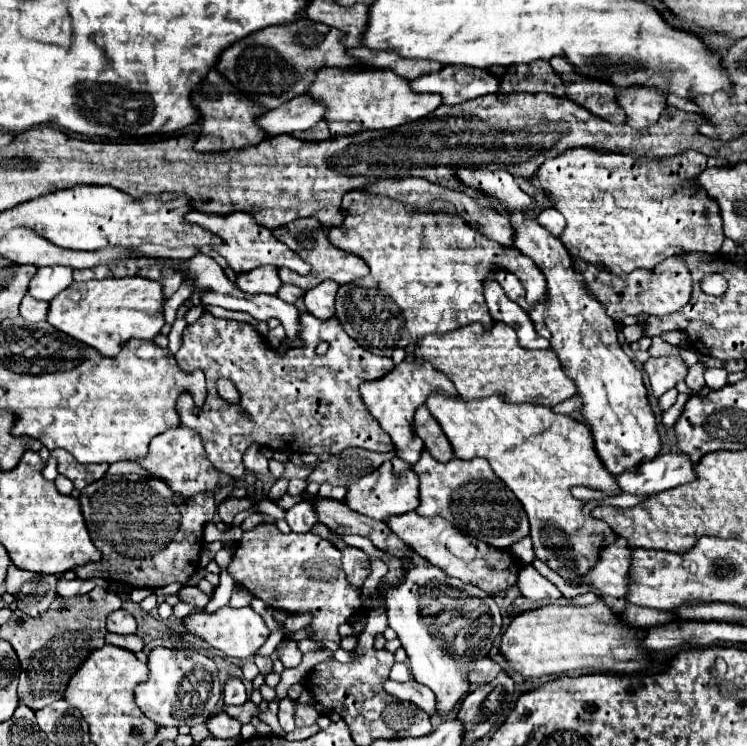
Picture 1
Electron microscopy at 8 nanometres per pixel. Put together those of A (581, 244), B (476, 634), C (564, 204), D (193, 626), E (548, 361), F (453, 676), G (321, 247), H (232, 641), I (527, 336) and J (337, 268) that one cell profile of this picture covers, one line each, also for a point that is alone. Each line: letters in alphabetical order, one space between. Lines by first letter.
A C
B F
D H
E
G J
I

